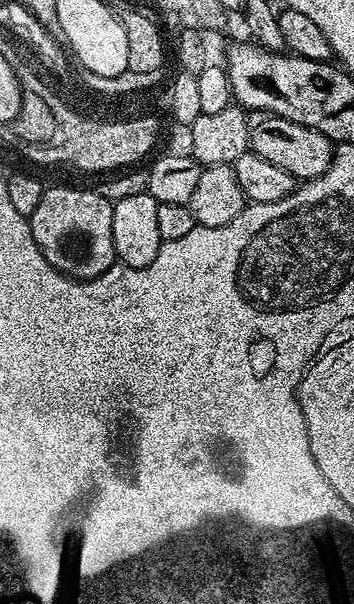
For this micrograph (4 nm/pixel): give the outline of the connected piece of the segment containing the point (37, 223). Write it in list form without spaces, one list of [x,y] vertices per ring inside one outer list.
[[[90,187],[82,193],[47,188],[45,200],[28,218],[32,239],[36,239],[44,259],[48,259],[56,271],[75,281],[91,281],[108,271],[116,261],[112,243],[113,210],[113,204]]]

